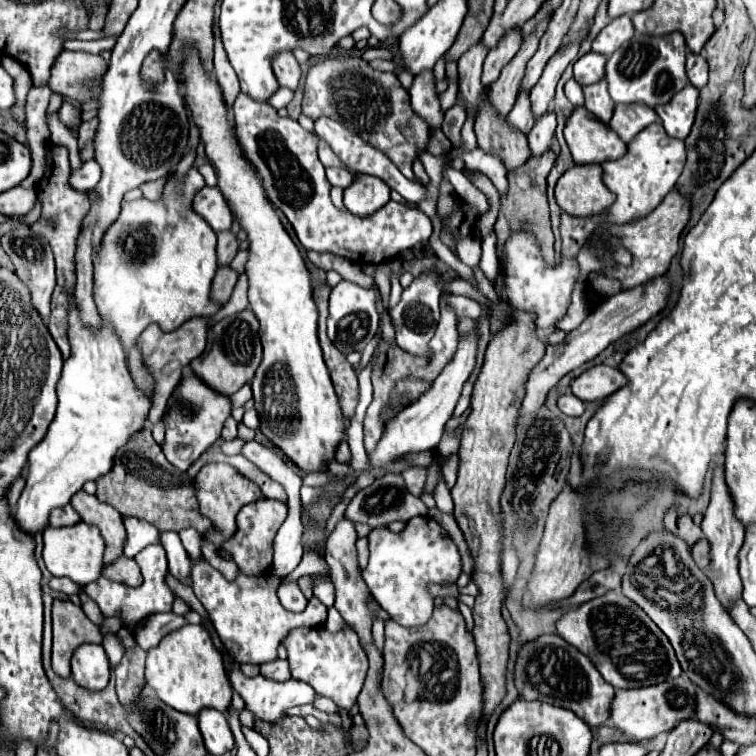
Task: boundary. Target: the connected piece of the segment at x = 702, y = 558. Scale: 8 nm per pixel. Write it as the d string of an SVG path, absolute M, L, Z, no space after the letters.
M699 539L693 545L693 559L697 561L697 565L701 569L707 569L707 565L709 565L709 543L705 543L705 539Z

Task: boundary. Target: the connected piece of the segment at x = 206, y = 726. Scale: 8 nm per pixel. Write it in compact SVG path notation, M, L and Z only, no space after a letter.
M203 709L199 711L197 721L209 755L223 755L235 747L233 733L229 729L225 713L217 709Z

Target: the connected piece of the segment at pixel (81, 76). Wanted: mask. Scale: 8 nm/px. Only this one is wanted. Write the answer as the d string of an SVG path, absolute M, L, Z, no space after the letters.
M63 51L51 69L49 87L59 95L67 95L79 103L85 103L91 99L91 87L87 83L101 79L105 71L107 63L101 55Z

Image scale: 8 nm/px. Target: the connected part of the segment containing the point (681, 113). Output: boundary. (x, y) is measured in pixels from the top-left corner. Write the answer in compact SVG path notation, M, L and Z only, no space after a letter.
M687 85L669 103L655 107L669 137L685 139L689 135L695 119L697 99L699 99L699 91L693 85Z

